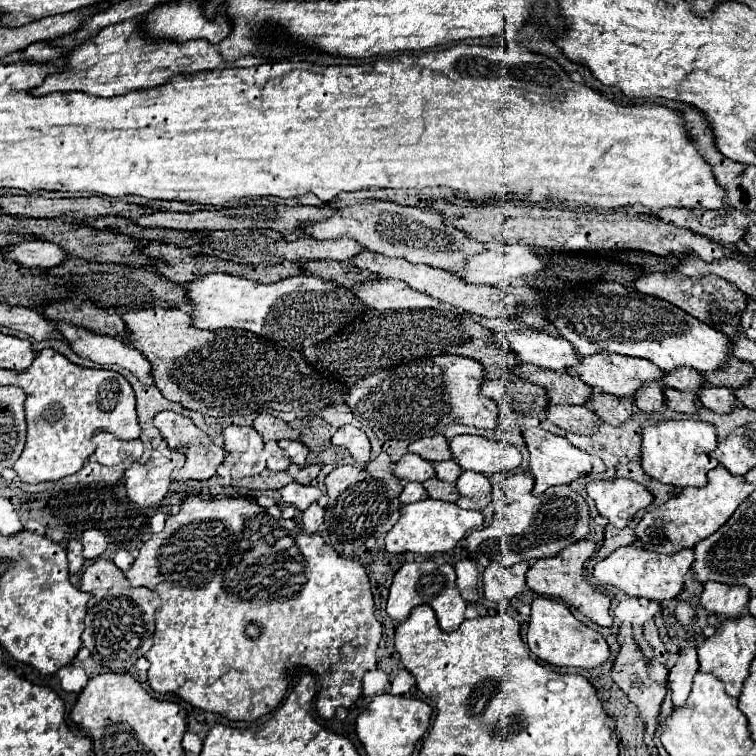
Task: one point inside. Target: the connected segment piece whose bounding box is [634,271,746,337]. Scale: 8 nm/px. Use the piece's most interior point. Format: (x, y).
(718, 303)

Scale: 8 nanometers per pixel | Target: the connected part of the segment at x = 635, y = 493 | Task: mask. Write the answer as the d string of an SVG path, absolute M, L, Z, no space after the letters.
M628 479L590 481L586 491L590 499L594 499L600 515L608 517L608 521L618 529L626 527L632 517L654 499L646 487Z

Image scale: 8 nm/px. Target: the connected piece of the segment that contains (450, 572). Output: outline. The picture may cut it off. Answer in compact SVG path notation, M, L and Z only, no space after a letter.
M424 561L424 563L404 563L400 567L400 571L394 575L392 587L390 587L390 595L388 595L388 605L386 611L392 619L396 621L404 621L408 619L410 611L418 605L430 605L440 621L440 627L444 631L456 631L462 621L464 621L464 611L466 611L466 599L462 599L460 589L456 587L456 575L454 575L454 567L444 563L438 565L434 561Z

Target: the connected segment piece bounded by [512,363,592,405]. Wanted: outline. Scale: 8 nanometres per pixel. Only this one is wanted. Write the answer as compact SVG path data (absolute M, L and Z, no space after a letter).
M518 363L512 373L520 379L532 381L540 387L546 389L546 395L554 405L564 403L564 405L584 405L584 399L590 397L592 387L588 387L584 381L560 373L560 371L550 371L544 367L536 367L530 363Z

